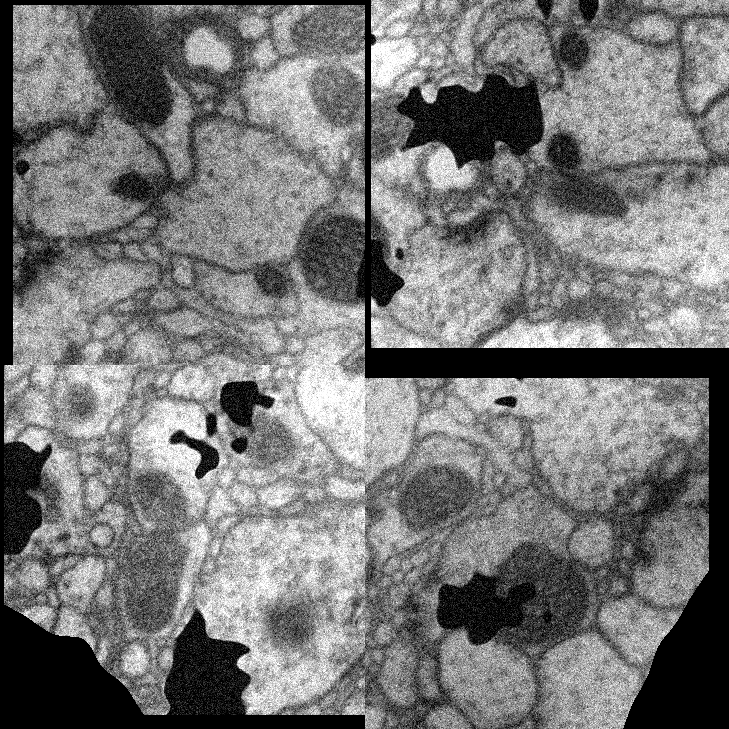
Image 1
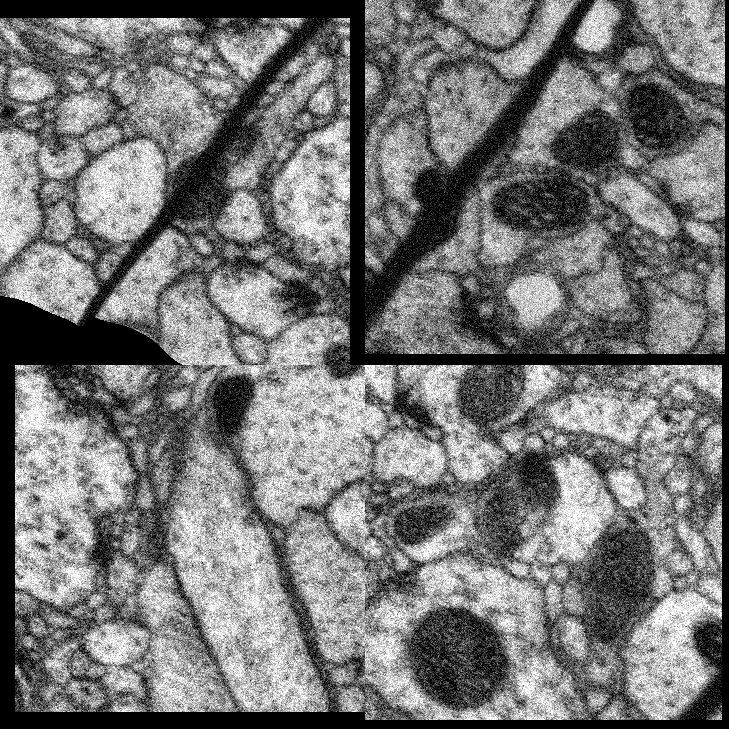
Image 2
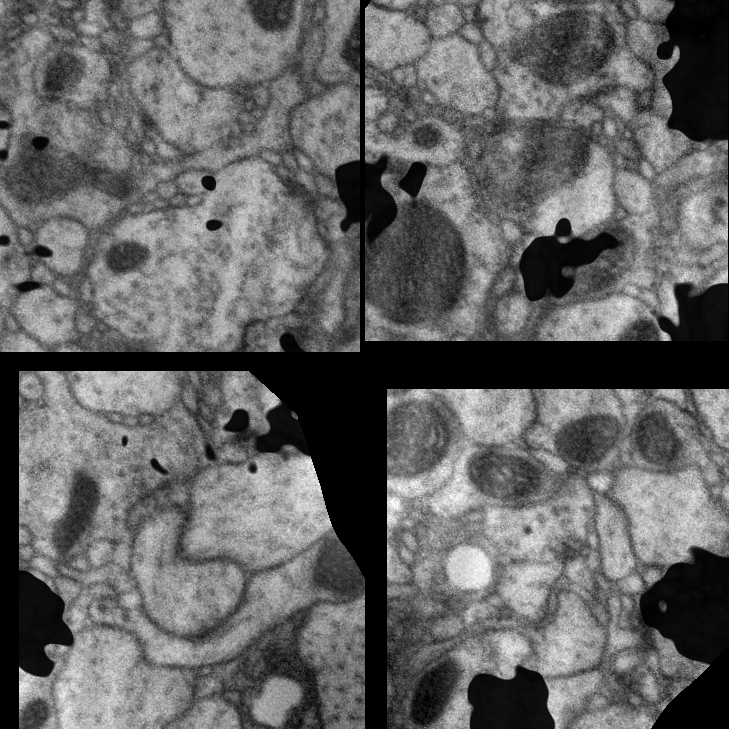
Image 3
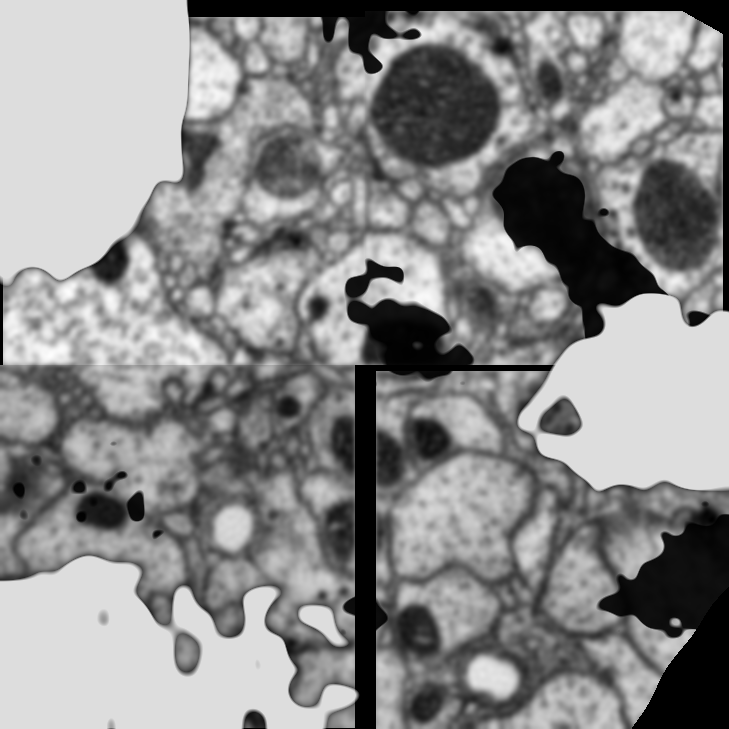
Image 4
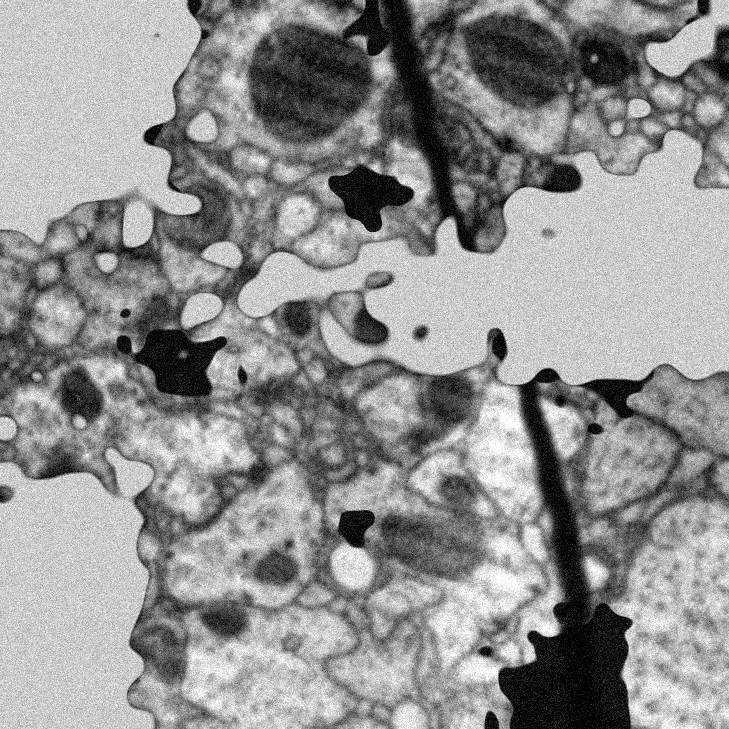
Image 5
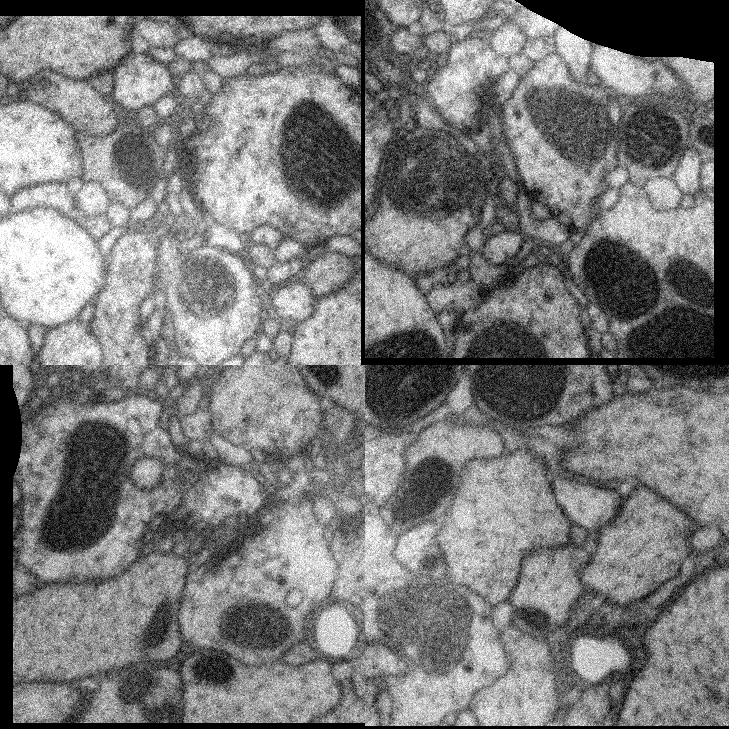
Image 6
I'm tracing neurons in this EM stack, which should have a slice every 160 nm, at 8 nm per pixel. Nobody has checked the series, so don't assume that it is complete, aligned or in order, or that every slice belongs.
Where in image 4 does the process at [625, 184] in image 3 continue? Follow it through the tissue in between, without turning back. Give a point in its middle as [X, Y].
[545, 306]

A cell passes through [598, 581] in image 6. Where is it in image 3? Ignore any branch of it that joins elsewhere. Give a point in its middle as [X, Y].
[189, 599]

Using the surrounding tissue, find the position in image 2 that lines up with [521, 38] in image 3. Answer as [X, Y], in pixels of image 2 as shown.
[441, 404]

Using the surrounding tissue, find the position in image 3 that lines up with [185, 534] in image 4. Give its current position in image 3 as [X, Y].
[458, 630]

